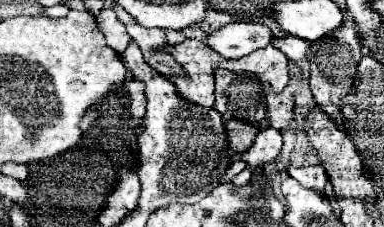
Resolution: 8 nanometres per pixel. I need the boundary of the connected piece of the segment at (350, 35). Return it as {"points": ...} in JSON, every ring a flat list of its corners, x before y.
{"points":[[353,20,343,22,343,26,337,32,333,32,333,36,329,36,327,40,359,40,359,34,357,34,357,28,355,28]]}

